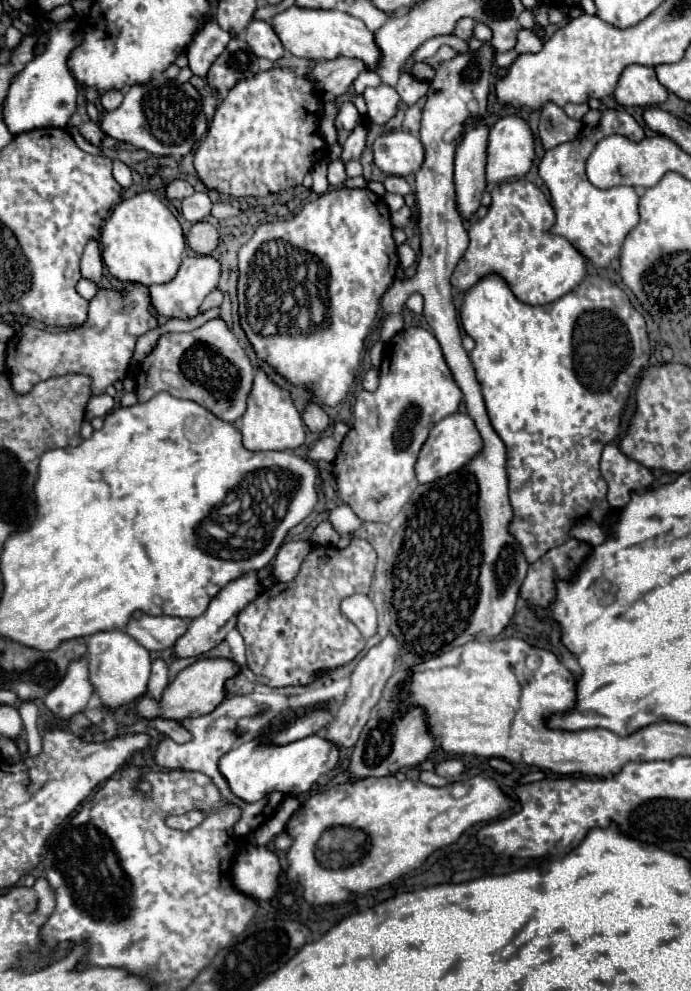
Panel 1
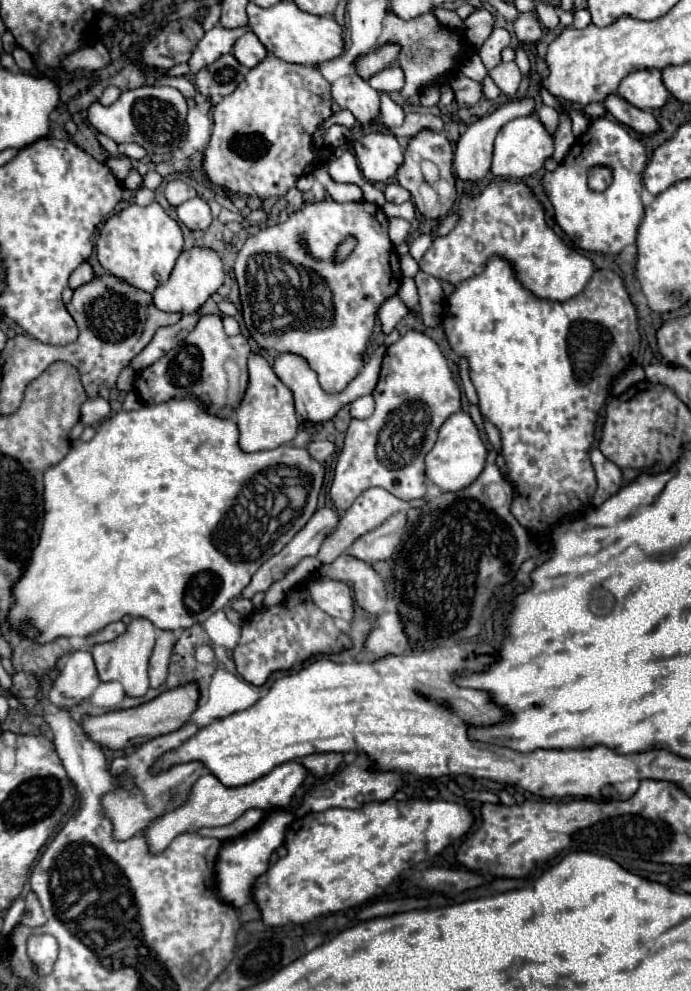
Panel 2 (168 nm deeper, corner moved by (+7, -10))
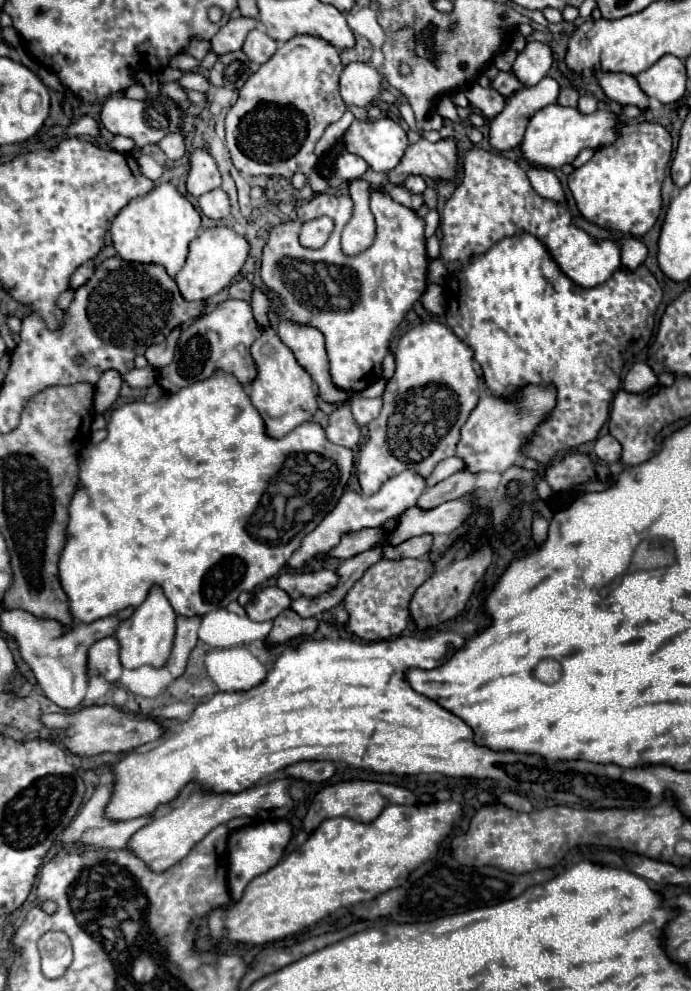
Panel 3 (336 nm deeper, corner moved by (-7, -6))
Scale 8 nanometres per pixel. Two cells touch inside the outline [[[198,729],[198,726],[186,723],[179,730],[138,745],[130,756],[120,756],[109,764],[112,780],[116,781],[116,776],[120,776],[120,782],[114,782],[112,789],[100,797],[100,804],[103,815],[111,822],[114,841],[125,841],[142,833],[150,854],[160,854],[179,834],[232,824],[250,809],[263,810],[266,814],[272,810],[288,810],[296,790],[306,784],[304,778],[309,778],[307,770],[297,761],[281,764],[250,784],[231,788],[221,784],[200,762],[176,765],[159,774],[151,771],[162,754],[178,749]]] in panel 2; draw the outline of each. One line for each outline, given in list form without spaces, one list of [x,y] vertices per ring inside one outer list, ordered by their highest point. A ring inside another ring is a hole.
[[[190,723],[184,724],[179,730],[164,734],[137,746],[130,756],[120,756],[109,764],[112,780],[120,776],[120,782],[114,782],[112,789],[100,797],[103,815],[111,822],[111,838],[114,841],[125,841],[141,833],[154,818],[172,811],[187,800],[192,785],[208,770],[200,762],[188,762],[169,768],[168,771],[154,774],[151,767],[165,752],[178,749],[191,735],[199,729]]]
[[[291,761],[274,768],[272,772],[258,778],[257,781],[250,782],[245,786],[235,786],[228,788],[221,784],[218,778],[207,773],[196,780],[192,785],[187,800],[164,814],[154,818],[141,833],[146,840],[146,845],[150,854],[160,854],[172,843],[179,834],[197,833],[205,827],[219,827],[232,824],[237,818],[250,809],[259,809],[266,814],[272,810],[288,810],[288,804],[293,804],[296,790],[306,784],[304,778],[309,778],[307,770],[303,769],[299,762]]]

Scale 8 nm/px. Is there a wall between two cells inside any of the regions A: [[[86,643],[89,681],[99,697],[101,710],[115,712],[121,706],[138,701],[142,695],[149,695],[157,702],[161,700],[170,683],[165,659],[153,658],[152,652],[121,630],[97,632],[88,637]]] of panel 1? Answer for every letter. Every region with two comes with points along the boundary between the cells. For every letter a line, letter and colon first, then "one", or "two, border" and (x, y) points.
A: two, border (153, 658), (146, 683), (146, 694)

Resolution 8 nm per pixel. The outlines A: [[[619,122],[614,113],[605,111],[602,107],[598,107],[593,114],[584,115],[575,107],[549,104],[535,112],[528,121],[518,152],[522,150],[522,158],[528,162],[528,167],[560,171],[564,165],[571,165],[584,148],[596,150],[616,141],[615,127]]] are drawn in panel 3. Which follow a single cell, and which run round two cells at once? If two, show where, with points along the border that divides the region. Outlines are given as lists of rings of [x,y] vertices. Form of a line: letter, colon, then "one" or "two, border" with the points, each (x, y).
A: one

